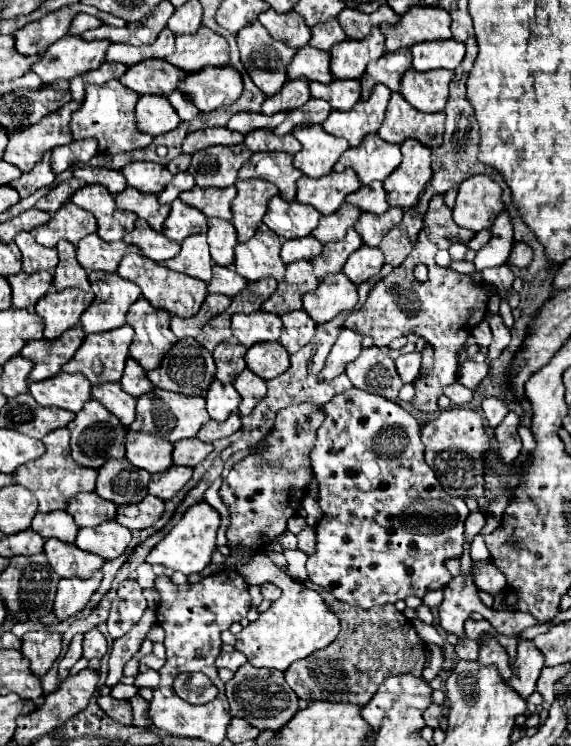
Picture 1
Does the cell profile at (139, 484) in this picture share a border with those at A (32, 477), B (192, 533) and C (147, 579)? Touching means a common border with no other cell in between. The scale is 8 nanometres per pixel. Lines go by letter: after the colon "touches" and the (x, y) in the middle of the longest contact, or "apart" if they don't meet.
A: touches (95, 479)
B: apart
C: apart

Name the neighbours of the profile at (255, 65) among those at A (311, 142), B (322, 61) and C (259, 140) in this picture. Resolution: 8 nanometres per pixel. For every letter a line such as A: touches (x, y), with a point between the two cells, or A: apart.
A: apart
B: touches (288, 64)
C: apart

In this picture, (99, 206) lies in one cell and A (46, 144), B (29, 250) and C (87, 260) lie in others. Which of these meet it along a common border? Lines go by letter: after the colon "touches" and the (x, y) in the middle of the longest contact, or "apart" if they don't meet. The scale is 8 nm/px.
A: apart
B: apart
C: touches (108, 241)

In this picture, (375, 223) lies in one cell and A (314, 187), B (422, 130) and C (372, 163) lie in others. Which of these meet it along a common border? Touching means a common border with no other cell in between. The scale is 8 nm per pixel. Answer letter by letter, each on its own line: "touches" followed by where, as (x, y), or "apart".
A: apart
B: apart
C: apart

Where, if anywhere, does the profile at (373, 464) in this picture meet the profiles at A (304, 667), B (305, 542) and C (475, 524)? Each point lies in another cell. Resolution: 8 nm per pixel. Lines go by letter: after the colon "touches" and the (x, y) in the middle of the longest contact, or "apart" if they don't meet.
A: touches (351, 603)
B: touches (315, 543)
C: touches (464, 526)

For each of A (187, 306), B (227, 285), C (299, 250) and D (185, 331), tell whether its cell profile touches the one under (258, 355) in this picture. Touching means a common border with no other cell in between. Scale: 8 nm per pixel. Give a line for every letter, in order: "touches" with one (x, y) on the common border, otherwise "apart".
A: apart
B: apart
C: apart
D: apart

